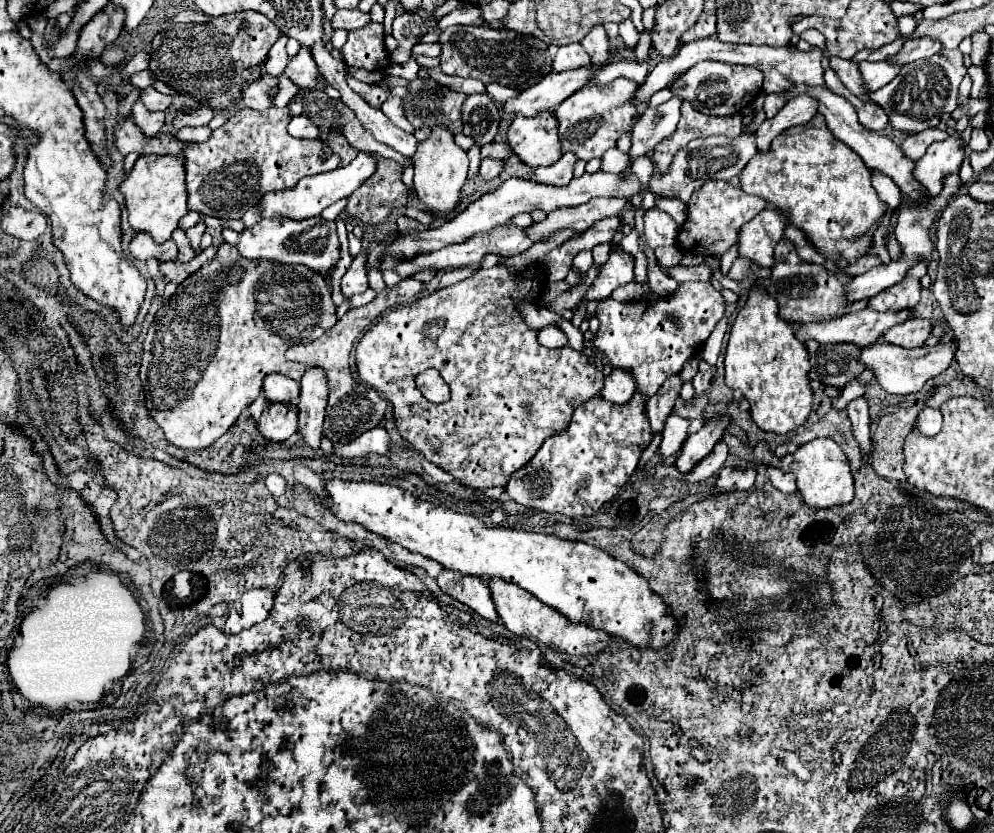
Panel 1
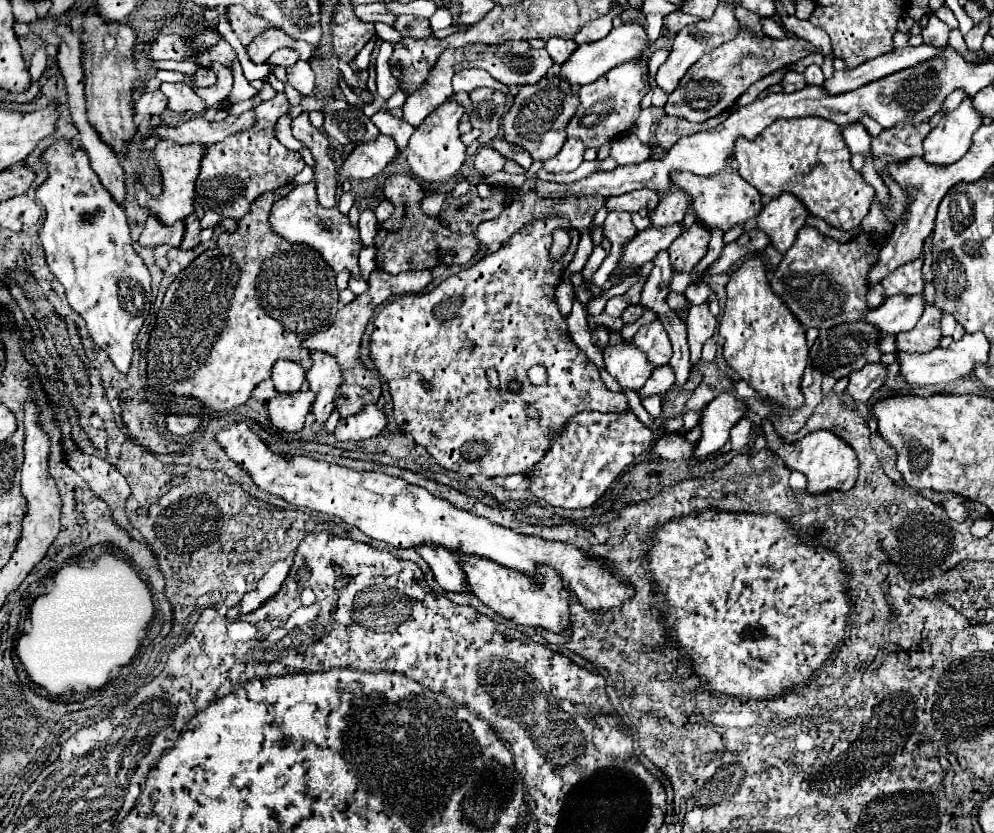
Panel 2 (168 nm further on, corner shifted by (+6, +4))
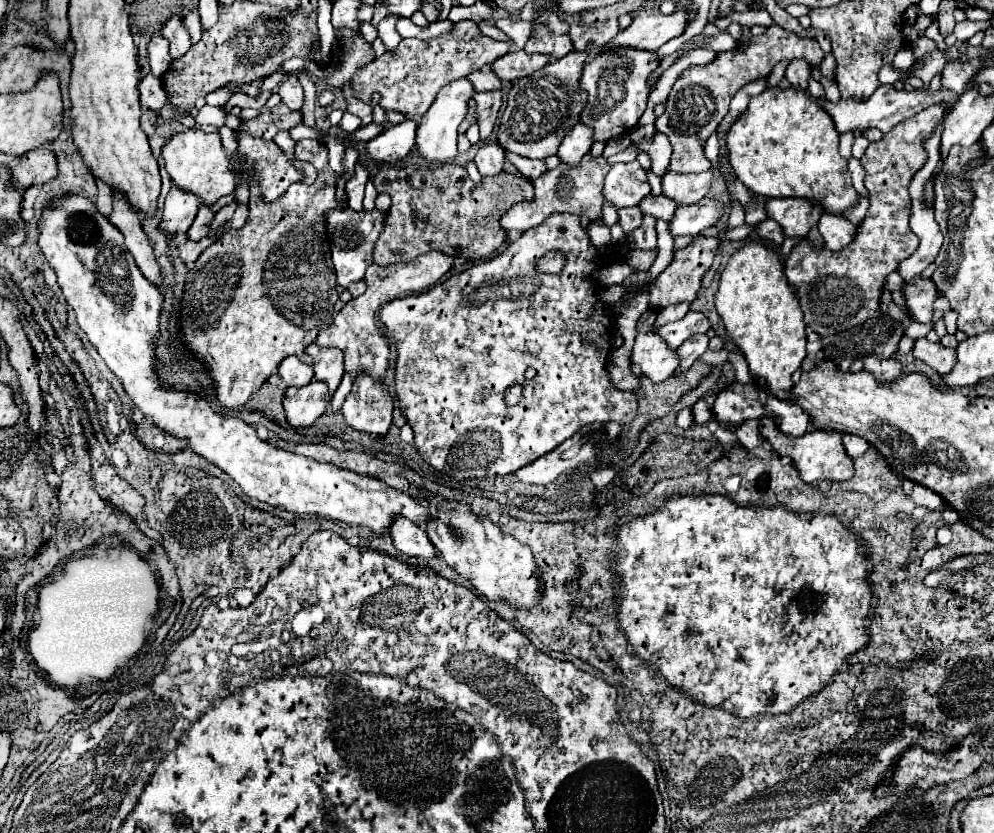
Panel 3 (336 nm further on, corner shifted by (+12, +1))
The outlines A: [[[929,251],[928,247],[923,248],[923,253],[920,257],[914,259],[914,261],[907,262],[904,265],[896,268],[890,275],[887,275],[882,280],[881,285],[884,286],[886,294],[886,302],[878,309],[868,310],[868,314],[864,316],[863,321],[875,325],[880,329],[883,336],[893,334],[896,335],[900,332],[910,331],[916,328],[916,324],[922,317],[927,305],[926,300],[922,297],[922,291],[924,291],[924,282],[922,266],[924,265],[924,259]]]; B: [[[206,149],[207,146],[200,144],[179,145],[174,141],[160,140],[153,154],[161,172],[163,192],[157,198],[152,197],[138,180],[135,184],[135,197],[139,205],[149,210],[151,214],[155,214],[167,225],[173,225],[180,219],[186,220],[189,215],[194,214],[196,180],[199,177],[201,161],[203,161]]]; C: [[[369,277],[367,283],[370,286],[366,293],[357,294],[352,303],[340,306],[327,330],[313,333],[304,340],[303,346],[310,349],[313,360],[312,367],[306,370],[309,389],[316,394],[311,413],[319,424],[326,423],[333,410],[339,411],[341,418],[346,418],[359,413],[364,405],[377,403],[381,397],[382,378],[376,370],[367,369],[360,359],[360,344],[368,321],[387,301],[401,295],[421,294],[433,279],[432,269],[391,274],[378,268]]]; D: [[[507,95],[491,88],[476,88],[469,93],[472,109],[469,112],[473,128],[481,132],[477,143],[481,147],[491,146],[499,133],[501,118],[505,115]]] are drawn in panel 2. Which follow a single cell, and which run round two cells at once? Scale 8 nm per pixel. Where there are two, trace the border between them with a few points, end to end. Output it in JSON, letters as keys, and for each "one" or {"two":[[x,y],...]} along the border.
{"A":{"two":[[920,294],[898,293],[886,298]]},"B":"one","C":{"two":[[311,352],[313,350],[329,352],[340,367],[343,381],[336,394],[335,409]]},"D":"one"}

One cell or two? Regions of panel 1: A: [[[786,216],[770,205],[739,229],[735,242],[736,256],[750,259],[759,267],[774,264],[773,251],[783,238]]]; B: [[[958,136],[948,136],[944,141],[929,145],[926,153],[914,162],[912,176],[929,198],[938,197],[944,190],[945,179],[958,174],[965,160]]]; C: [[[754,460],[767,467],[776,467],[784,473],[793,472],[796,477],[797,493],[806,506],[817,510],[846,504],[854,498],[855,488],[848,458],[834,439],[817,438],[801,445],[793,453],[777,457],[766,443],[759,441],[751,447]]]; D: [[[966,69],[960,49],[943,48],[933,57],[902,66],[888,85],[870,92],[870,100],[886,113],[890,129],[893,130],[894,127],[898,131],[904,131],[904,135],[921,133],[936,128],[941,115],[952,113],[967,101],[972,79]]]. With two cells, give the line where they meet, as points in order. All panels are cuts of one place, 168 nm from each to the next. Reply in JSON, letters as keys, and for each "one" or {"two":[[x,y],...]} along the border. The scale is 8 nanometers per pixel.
{"A":"one","B":"one","C":"one","D":{"two":[[966,73],[957,89],[957,106]]}}

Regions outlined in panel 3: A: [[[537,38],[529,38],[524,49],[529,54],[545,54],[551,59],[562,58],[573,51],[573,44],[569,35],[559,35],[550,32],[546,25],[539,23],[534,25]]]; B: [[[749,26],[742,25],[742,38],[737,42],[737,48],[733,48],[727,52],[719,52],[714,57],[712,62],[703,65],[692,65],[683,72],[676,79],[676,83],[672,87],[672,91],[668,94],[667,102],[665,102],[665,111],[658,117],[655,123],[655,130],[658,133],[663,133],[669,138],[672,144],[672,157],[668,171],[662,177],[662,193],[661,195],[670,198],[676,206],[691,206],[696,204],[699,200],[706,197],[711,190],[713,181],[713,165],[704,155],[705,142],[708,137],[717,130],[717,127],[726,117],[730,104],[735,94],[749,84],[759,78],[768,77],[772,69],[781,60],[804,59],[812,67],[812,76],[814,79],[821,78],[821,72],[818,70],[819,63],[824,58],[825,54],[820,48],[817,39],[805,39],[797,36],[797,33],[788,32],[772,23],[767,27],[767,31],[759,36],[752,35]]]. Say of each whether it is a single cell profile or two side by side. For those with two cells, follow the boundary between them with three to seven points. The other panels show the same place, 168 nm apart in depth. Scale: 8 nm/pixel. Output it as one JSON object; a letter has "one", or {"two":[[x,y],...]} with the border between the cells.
{"A":"one","B":{"two":[[712,168],[700,172],[668,170]]}}

